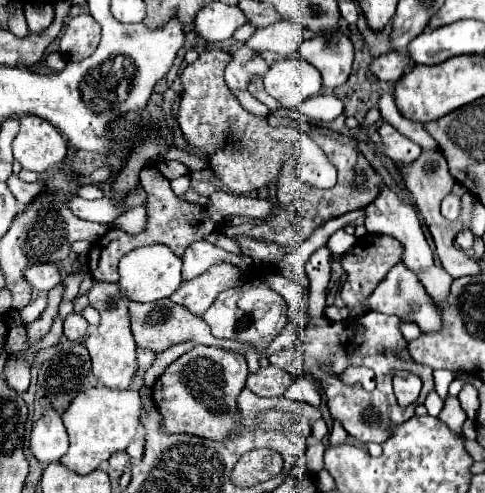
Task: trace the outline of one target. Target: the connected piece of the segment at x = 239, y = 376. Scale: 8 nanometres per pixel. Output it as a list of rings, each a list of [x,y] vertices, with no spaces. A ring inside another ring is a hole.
[[[193,346],[181,358],[177,358],[153,384],[153,400],[161,414],[161,430],[165,434],[193,434],[209,440],[231,440],[241,430],[241,412],[237,408],[237,396],[245,388],[247,360],[243,354]]]

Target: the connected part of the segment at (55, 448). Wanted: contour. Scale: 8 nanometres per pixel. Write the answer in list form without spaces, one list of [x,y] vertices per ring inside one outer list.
[[[49,408],[35,422],[29,438],[29,448],[33,456],[45,466],[51,462],[59,462],[59,458],[69,448],[69,436],[61,422],[61,412]]]

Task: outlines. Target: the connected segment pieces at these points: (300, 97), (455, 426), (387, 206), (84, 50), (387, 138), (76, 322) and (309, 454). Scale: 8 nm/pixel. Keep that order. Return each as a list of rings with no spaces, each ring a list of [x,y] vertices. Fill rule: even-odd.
[[[285,58],[271,64],[263,76],[265,92],[279,100],[285,108],[299,108],[303,100],[313,98],[321,90],[321,74],[301,58]]]
[[[447,396],[445,408],[441,410],[439,420],[441,420],[445,426],[449,426],[449,430],[453,430],[457,436],[463,436],[461,426],[463,426],[463,422],[465,422],[465,418],[467,418],[467,414],[461,410],[459,400],[453,398],[453,396]]]
[[[383,184],[377,198],[365,208],[365,228],[370,234],[389,234],[393,238],[397,238],[403,248],[405,248],[405,256],[403,256],[403,264],[413,272],[413,274],[419,274],[421,270],[427,270],[433,266],[433,252],[423,236],[423,230],[421,230],[421,224],[419,224],[419,216],[417,216],[417,210],[413,204],[409,204],[407,200],[403,200],[403,196]]]
[[[79,14],[67,22],[65,34],[59,40],[59,52],[65,60],[83,60],[95,52],[99,36],[101,26],[89,14]]]
[[[381,124],[379,126],[379,134],[381,134],[381,140],[383,140],[383,146],[385,146],[385,154],[397,162],[397,164],[413,164],[419,156],[421,156],[421,146],[415,144],[413,140],[409,140],[407,136],[399,134],[391,124]]]
[[[73,312],[65,318],[65,336],[69,340],[79,340],[79,338],[87,336],[87,332],[89,332],[89,322],[81,314]]]
[[[321,442],[313,444],[307,448],[305,452],[305,466],[311,474],[317,474],[323,470],[323,452],[325,452],[325,446]]]

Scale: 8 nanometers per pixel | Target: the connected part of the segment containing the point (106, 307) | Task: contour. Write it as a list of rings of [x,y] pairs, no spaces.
[[[93,282],[93,288],[89,290],[89,302],[91,306],[101,314],[99,328],[93,336],[87,336],[85,346],[89,350],[91,362],[93,362],[93,374],[99,380],[99,384],[113,388],[113,390],[125,390],[131,384],[131,378],[135,374],[135,358],[137,358],[137,344],[129,330],[129,298],[121,294],[117,282]]]

